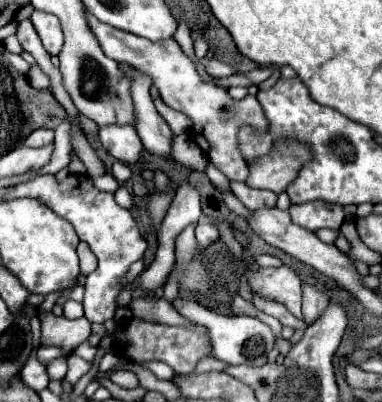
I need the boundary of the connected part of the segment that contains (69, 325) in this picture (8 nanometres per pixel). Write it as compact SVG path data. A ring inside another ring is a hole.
M38 313L38 317L42 321L42 345L60 345L66 353L72 353L90 337L90 323L86 317L74 321L66 317L56 317L52 313Z

